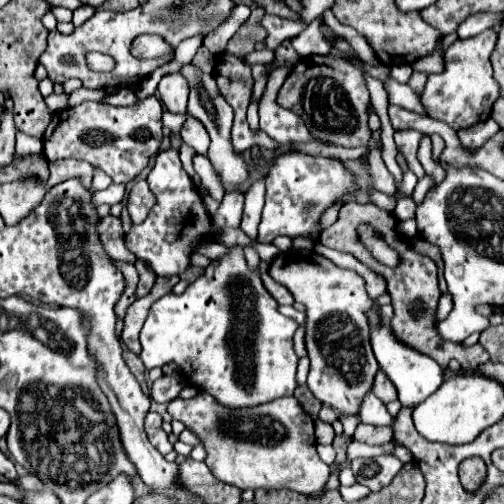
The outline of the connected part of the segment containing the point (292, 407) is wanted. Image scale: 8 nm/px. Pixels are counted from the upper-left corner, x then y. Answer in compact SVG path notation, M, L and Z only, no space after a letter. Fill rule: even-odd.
M196 394L190 400L176 398L168 404L168 414L194 432L204 450L210 472L240 490L294 490L314 494L322 490L330 476L330 466L316 454L314 420L302 410L294 396L276 398L250 408L228 408L218 404L210 394Z

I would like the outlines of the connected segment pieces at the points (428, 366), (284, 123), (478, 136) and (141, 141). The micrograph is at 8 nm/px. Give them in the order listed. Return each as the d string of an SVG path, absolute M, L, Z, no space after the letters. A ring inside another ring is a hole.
M372 308L368 312L368 318L370 318L370 328L372 328L372 336L370 336L370 342L372 342L372 350L374 350L374 356L380 364L380 370L392 380L392 384L396 386L398 390L398 400L402 402L404 408L414 408L416 404L420 404L422 400L426 400L432 392L436 392L436 388L440 388L440 384L444 382L442 380L442 368L438 366L436 360L400 344L394 336L392 336L392 330L388 324L382 324L378 312Z
M276 68L270 72L264 94L258 104L260 114L260 130L266 132L270 138L274 138L278 144L288 142L310 142L312 136L308 128L304 128L304 121L294 112L282 108L276 102L278 90L284 84L284 78L288 76L288 68Z
M488 118L480 124L474 124L472 128L462 128L456 134L458 134L458 140L464 148L480 148L498 130L500 130L500 126L492 118Z
M148 96L136 106L110 106L100 102L82 102L74 108L62 110L52 116L42 142L44 158L56 162L62 158L86 160L94 168L106 172L112 182L126 184L134 180L146 166L154 152L160 150L162 142L162 104L158 98ZM78 148L90 148L84 154Z

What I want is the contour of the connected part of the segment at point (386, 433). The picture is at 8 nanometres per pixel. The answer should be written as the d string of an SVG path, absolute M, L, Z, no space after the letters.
M358 424L354 436L356 436L356 440L366 442L366 444L386 444L392 440L392 428L390 426Z

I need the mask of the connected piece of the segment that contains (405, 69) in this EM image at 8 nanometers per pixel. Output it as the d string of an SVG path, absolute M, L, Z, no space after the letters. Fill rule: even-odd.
M396 64L394 66L394 80L400 84L406 84L408 78L412 74L412 66L410 64Z

